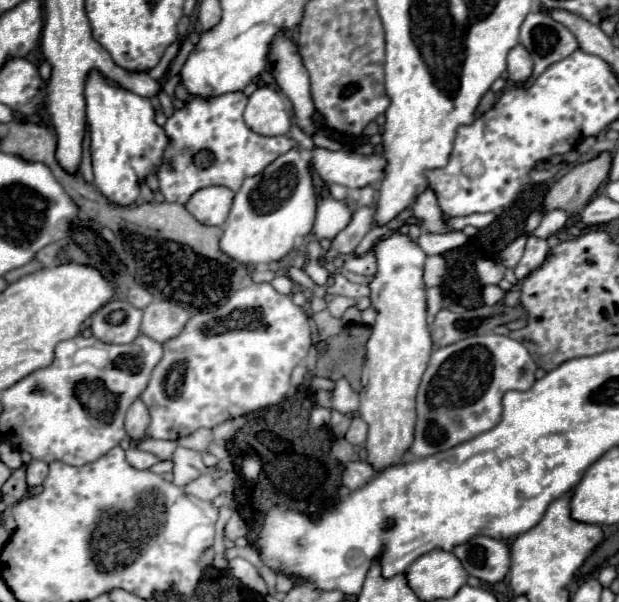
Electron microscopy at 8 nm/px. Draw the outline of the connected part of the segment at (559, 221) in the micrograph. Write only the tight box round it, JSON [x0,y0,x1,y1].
[535,210,569,240]

